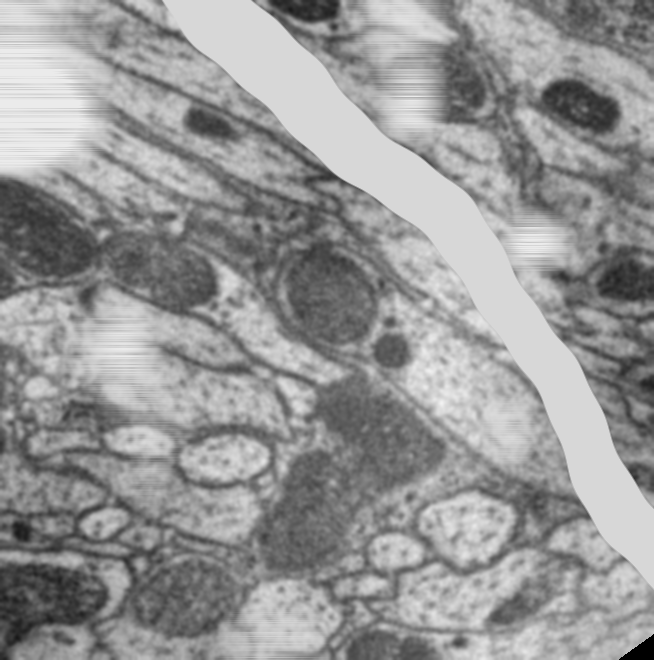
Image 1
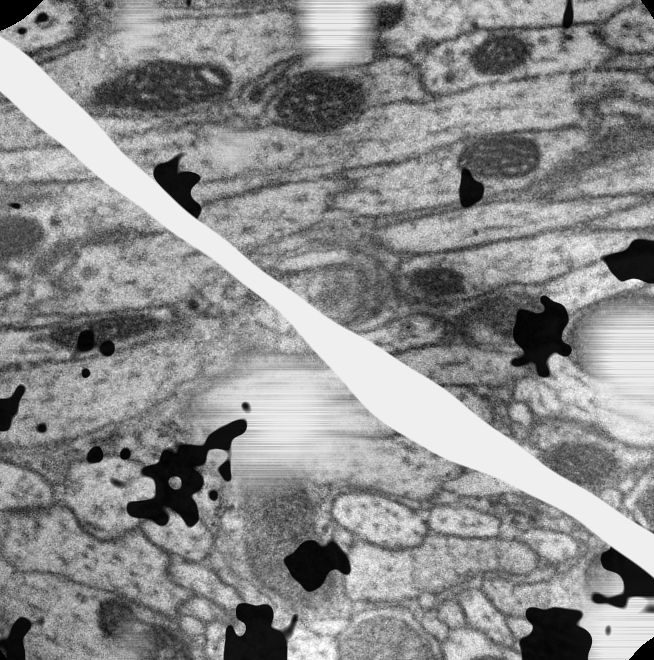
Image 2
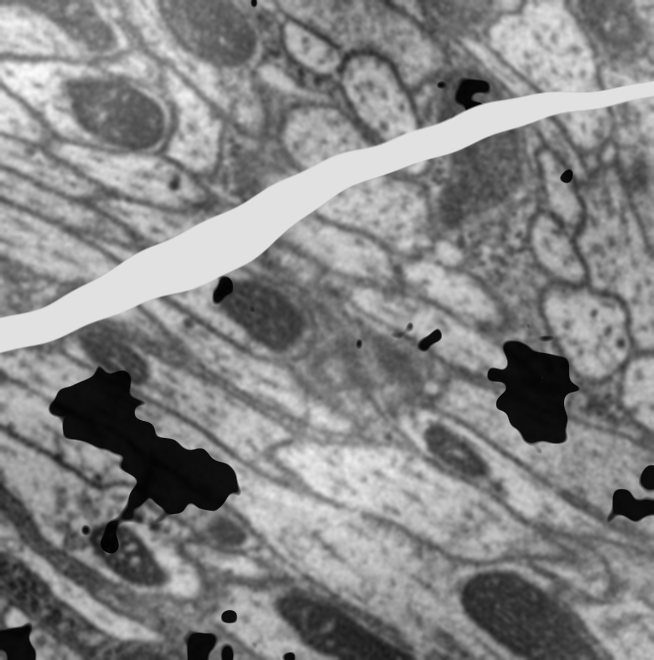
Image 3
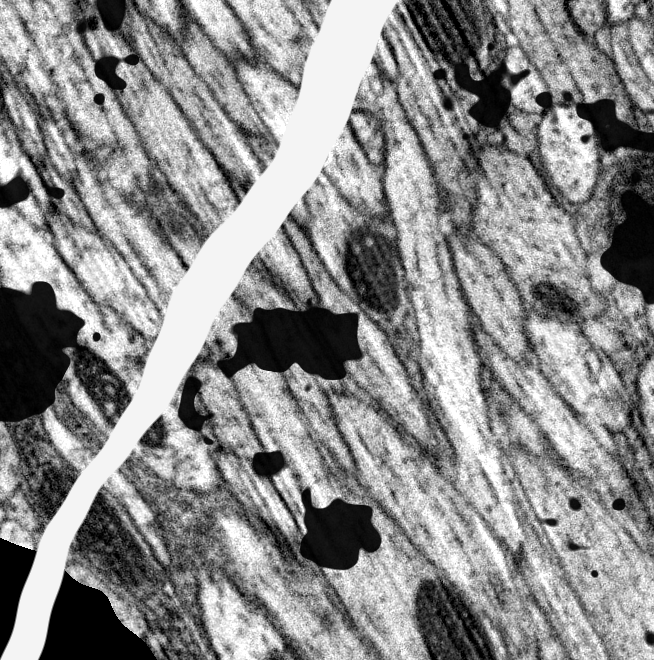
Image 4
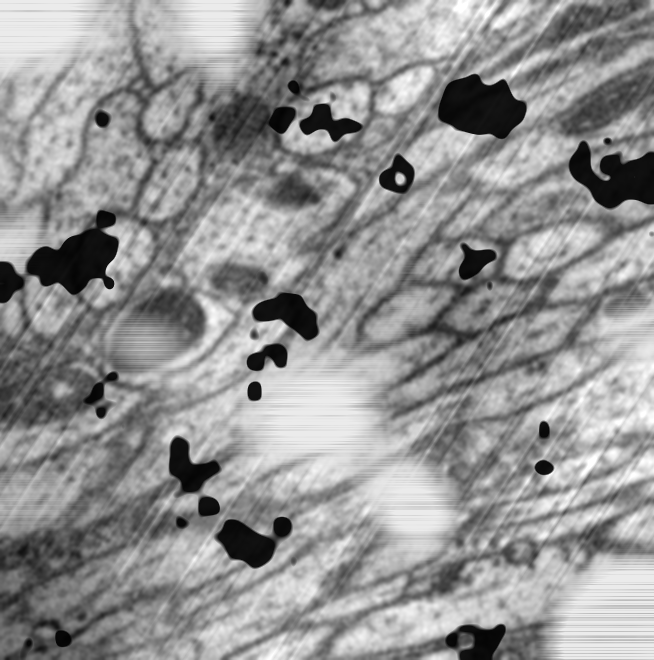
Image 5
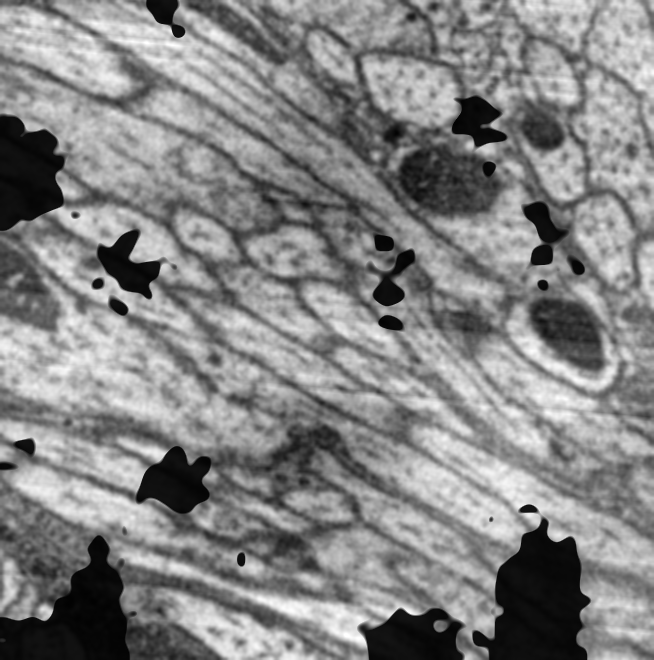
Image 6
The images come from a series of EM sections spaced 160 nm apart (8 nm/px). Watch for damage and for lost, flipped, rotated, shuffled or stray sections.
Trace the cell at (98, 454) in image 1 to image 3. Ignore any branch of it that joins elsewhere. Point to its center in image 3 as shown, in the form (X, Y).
(354, 23)

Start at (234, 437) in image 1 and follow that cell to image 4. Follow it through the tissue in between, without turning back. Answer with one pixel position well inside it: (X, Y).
(568, 148)

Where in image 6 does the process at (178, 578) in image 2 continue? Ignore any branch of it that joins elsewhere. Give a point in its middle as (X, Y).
(555, 80)

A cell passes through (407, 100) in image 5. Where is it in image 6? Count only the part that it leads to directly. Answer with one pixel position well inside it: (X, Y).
(337, 63)

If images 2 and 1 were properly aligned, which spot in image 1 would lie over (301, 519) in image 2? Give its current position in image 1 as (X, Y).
(287, 493)

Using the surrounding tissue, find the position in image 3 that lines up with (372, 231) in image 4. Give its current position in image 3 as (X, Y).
(276, 292)

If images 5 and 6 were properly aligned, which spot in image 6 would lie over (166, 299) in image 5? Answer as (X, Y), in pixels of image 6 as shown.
(549, 294)

